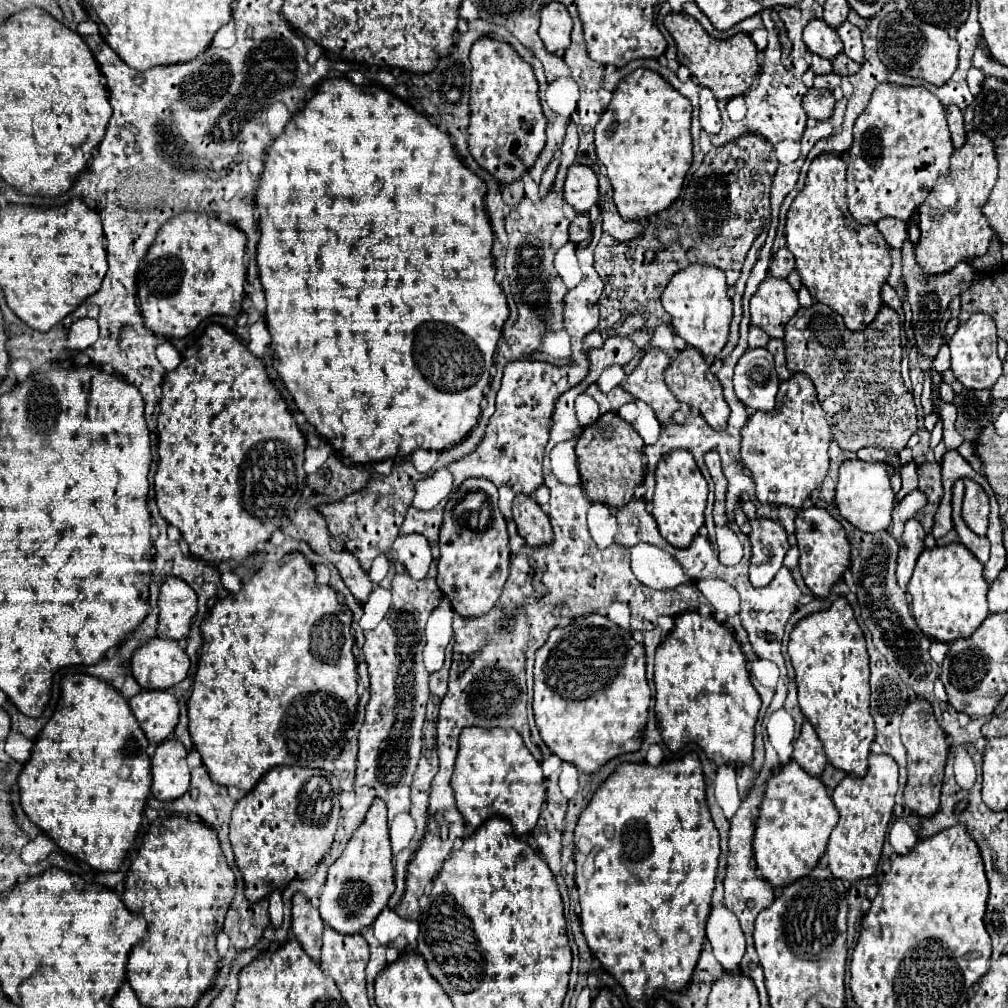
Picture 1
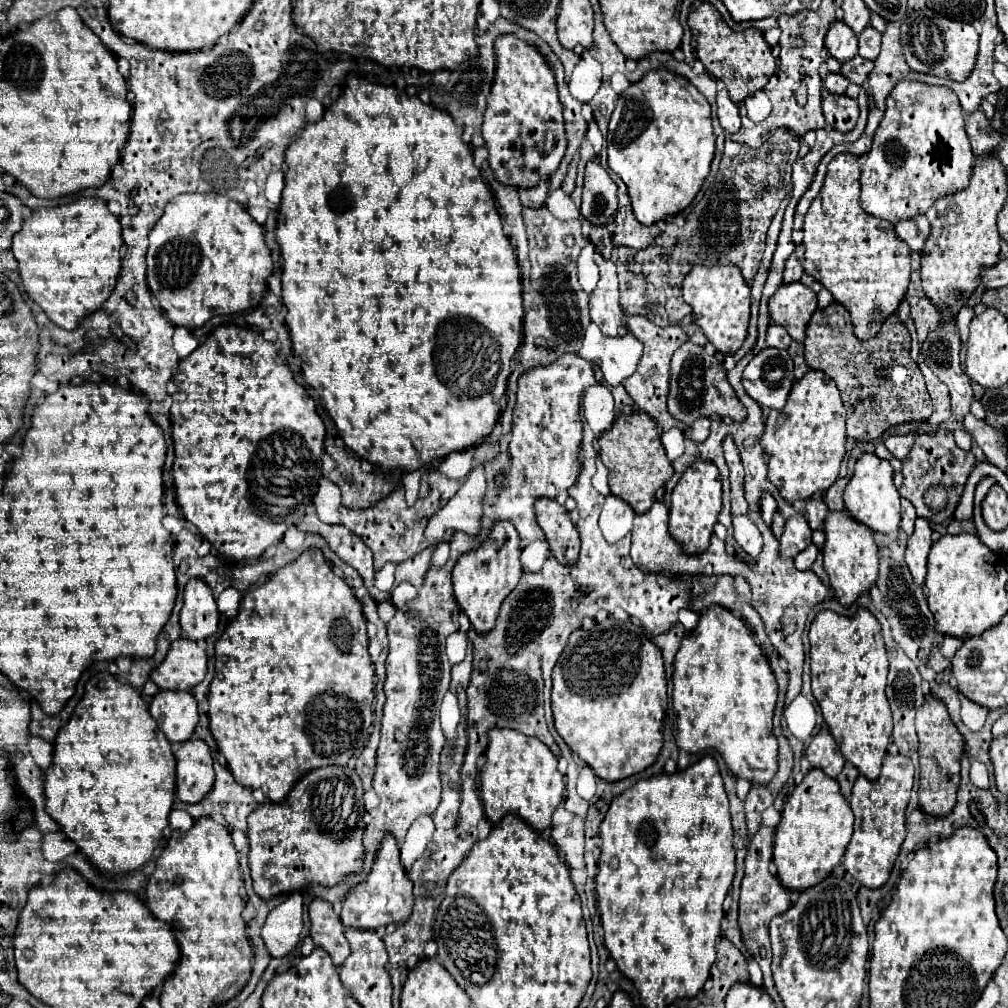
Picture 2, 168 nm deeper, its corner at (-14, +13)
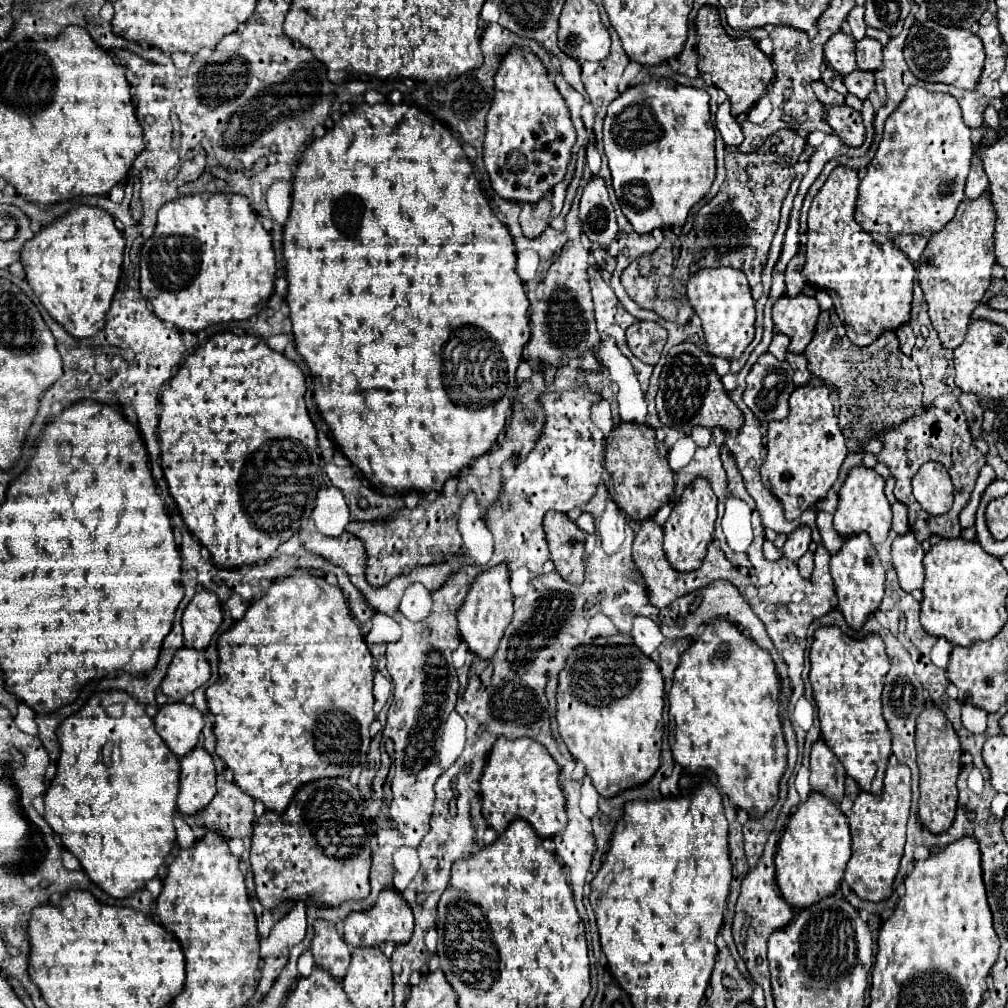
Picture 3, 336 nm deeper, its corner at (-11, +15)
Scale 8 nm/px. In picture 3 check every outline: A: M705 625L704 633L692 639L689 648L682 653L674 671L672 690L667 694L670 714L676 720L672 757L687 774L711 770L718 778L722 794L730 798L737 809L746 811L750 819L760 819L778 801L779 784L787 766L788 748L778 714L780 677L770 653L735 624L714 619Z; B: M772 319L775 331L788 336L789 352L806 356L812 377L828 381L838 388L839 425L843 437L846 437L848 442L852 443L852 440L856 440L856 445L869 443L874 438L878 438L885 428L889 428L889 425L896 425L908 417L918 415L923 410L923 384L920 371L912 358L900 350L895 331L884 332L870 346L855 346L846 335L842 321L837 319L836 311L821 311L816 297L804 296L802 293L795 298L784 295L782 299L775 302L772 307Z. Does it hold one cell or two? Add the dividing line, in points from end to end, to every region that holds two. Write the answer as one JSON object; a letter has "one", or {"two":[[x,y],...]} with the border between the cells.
{"A":"one","B":{"two":[[821,311],[813,333],[804,354]]}}

